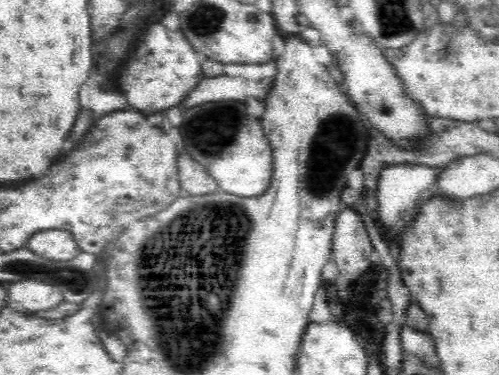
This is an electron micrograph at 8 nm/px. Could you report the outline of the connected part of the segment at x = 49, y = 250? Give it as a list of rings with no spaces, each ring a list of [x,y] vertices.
[[[58,230],[36,232],[27,239],[24,247],[54,261],[66,261],[81,252],[69,231]]]

